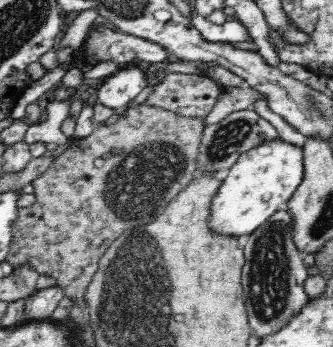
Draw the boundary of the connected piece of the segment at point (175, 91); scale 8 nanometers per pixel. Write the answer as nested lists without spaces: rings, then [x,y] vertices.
[[[168,73],[146,101],[182,116],[203,118],[213,109],[222,90],[221,85],[203,74]]]

